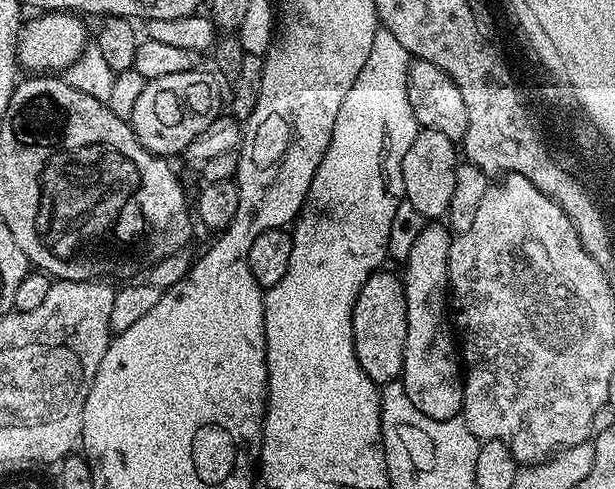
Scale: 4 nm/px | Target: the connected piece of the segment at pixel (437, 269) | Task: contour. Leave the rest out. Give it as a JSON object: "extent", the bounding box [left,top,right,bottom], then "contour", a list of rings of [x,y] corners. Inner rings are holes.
{"extent":[400,222,464,420],"contour":[[[430,222],[425,226],[427,228],[411,242],[410,253],[406,256],[404,283],[408,338],[404,346],[404,366],[400,383],[408,398],[412,398],[412,406],[416,406],[420,414],[428,414],[428,418],[437,420],[452,420],[462,411],[464,383],[460,348],[456,343],[455,329],[448,319],[448,258],[452,233],[449,227],[438,222]]]}

